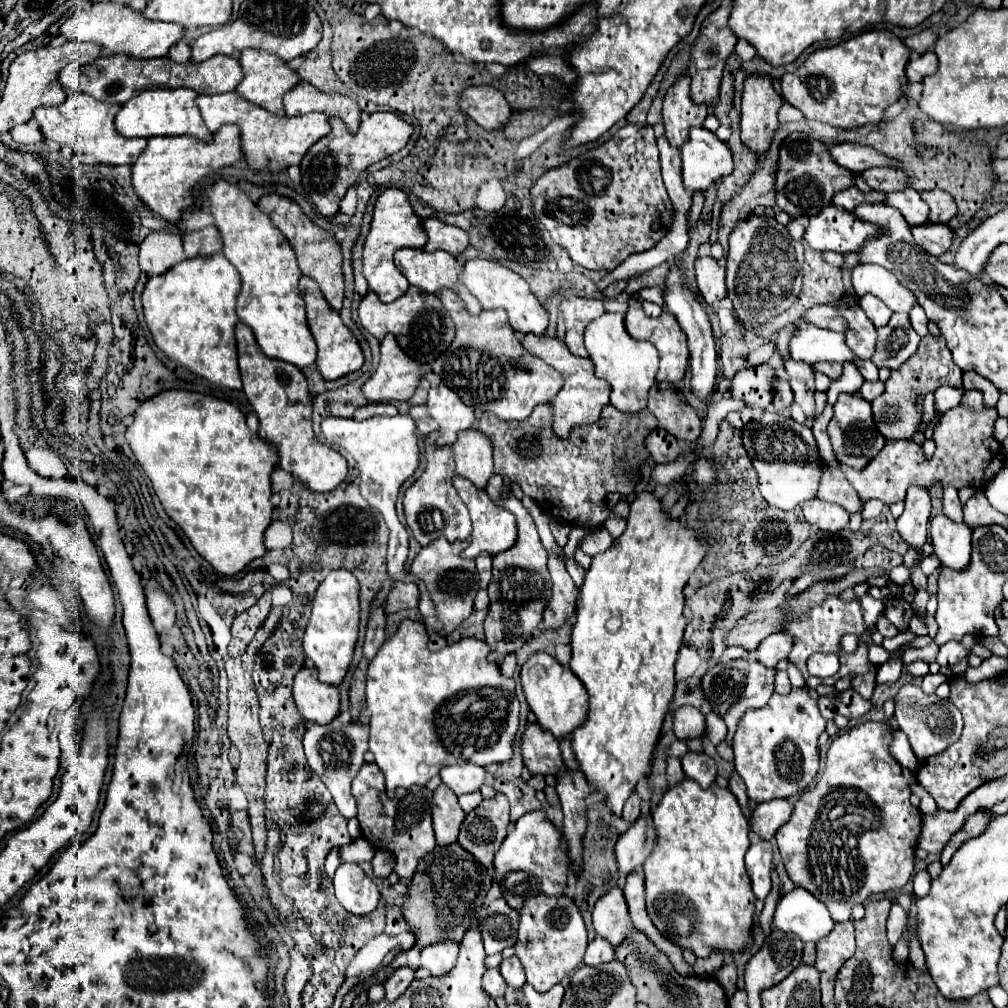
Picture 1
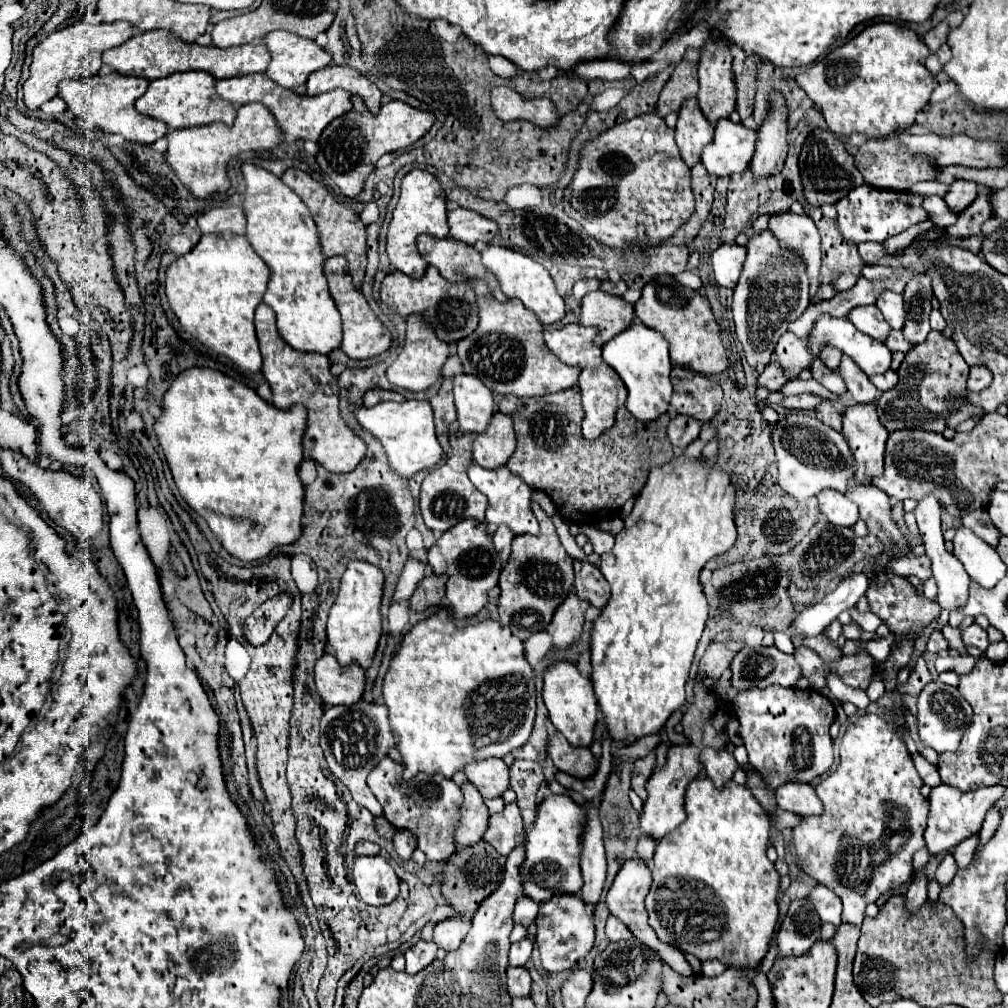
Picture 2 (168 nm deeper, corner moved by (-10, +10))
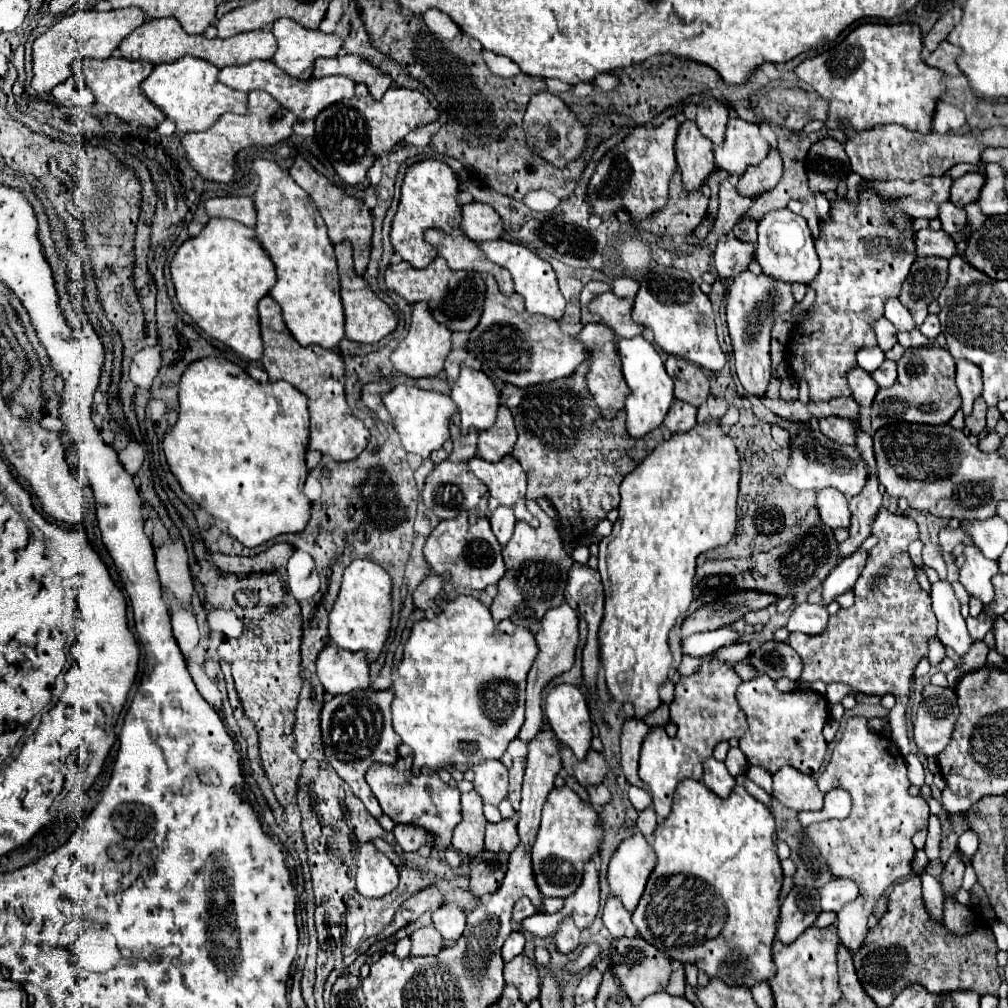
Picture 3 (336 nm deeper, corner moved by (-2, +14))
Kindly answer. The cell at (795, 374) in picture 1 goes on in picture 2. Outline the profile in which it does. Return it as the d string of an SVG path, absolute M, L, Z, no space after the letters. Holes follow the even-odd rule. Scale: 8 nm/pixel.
M822 400L816 408L816 414L820 416L822 422L826 422L828 426L832 426L834 430L840 430L842 428L842 416L832 408L832 402L830 400Z

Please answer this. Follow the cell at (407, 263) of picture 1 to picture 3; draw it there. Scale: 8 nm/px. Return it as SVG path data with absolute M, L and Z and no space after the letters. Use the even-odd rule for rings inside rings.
M430 228L426 232L426 242L430 242L440 256L444 256L448 260L448 266L452 270L472 270L472 272L480 272L480 274L492 274L500 286L500 292L510 296L514 294L514 282L510 278L508 270L502 270L498 264L490 262L480 246L466 238L462 232L458 232L456 236L446 234L444 230L438 228Z

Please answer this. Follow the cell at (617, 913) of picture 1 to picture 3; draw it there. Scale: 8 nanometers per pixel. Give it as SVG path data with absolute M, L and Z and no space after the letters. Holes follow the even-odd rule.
M636 832L634 836L626 838L622 846L618 846L616 854L610 860L610 892L618 896L628 910L634 910L654 866L656 858L652 846L640 832Z

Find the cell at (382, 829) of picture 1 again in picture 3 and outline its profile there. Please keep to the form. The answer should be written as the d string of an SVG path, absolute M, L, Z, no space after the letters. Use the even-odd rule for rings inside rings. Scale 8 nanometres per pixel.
M398 762L394 766L372 764L366 772L366 782L374 790L384 814L388 814L396 824L414 824L422 826L436 836L434 848L444 850L450 840L454 828L460 824L460 790L456 786L446 784L434 770L422 768L418 776L410 772L402 772Z

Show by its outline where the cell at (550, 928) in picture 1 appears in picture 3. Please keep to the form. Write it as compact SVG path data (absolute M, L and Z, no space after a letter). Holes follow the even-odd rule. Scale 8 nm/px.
M568 918L560 924L554 942L562 954L568 954L580 946L580 930L574 926L574 922Z

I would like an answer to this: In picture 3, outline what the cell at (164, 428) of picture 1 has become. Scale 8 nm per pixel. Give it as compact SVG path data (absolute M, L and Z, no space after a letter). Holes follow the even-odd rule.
M202 358L192 362L180 380L178 422L164 438L164 454L182 490L214 518L226 522L230 536L242 546L254 548L278 534L302 532L310 520L310 500L304 494L308 476L308 398L288 382L260 384L226 358Z

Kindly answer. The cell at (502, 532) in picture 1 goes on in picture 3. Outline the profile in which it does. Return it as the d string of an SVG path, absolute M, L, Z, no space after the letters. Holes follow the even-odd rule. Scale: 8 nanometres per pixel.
M476 456L470 460L470 470L490 490L490 512L498 506L510 506L518 520L536 526L536 518L526 510L526 472L514 456L504 456L500 462L486 462Z

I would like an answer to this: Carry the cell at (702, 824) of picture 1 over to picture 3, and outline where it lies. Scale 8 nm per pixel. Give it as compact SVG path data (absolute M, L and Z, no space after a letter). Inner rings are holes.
M682 780L678 784L676 794L674 794L674 808L672 808L670 816L664 822L660 822L656 832L654 832L656 840L654 840L652 846L654 846L654 852L658 856L658 864L656 864L654 872L650 874L650 880L646 884L646 890L644 890L638 906L636 906L636 910L632 912L632 922L638 928L638 934L646 942L650 942L654 948L668 954L672 960L678 960L682 964L686 964L686 962L696 964L698 970L708 974L708 978L722 978L728 986L736 984L736 986L752 988L758 982L768 982L770 978L774 978L776 968L774 968L774 962L772 962L772 942L774 942L774 936L776 936L776 922L778 922L778 916L780 916L778 896L780 896L780 888L782 888L782 880L784 880L782 866L780 866L780 860L778 860L778 854L776 854L774 832L776 832L776 826L774 826L774 816L770 814L770 810L764 804L760 804L756 798L752 798L742 786L736 786L728 798L718 798L702 782Z

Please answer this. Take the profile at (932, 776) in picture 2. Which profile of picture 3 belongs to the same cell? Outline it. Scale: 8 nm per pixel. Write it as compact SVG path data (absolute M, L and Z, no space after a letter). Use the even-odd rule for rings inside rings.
M880 508L874 524L872 534L878 536L878 544L870 550L870 556L866 560L866 566L856 580L852 592L854 592L854 604L850 608L840 608L834 616L830 616L830 622L822 634L808 636L802 632L792 632L788 638L788 644L798 652L798 656L804 662L804 672L800 680L806 680L812 684L814 680L822 680L826 684L842 682L850 686L852 690L868 696L886 696L894 694L896 706L890 720L892 730L892 742L900 748L900 752L906 756L910 752L908 736L906 736L906 704L910 696L910 678L914 676L914 668L922 658L928 656L928 640L936 638L936 616L932 612L930 596L922 590L916 578L916 568L908 556L908 544L918 540L918 526L912 518L890 514L886 508Z

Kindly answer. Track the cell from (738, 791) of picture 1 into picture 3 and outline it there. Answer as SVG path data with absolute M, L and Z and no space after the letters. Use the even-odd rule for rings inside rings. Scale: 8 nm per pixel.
M836 788L836 790L830 790L826 796L824 796L824 808L818 810L818 812L802 812L800 814L800 822L804 826L810 826L814 822L824 822L824 820L832 820L832 818L846 818L850 814L850 806L852 806L852 800L850 800L850 794L842 788Z

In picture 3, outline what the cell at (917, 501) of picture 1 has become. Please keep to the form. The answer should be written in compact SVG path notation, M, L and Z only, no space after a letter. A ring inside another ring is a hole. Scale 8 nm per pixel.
M940 580L932 584L932 608L938 618L938 638L944 646L950 646L958 656L964 656L974 640L970 640L966 620L960 614L960 602L950 582Z

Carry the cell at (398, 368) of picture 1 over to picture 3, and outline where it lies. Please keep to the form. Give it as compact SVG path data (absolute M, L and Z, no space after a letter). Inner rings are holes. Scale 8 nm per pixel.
M426 302L414 304L412 322L406 338L398 344L398 348L392 354L392 364L396 370L412 376L412 378L424 378L424 376L436 376L444 368L444 360L452 350L452 332L448 326L442 326L434 320L430 314L430 306Z

